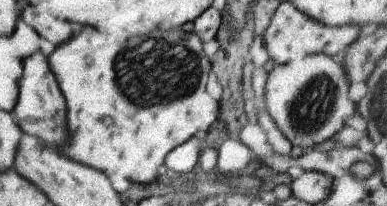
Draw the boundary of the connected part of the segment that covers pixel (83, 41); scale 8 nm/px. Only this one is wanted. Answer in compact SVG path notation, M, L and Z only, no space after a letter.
M86 27L50 55L50 69L56 73L66 99L70 135L68 145L56 147L56 151L94 169L114 171L134 183L154 183L164 171L164 155L186 143L198 131L206 132L216 123L220 111L219 101L206 89L211 61L204 53L203 41L194 31L186 32L182 27L154 31L148 37L136 37L124 43Z

